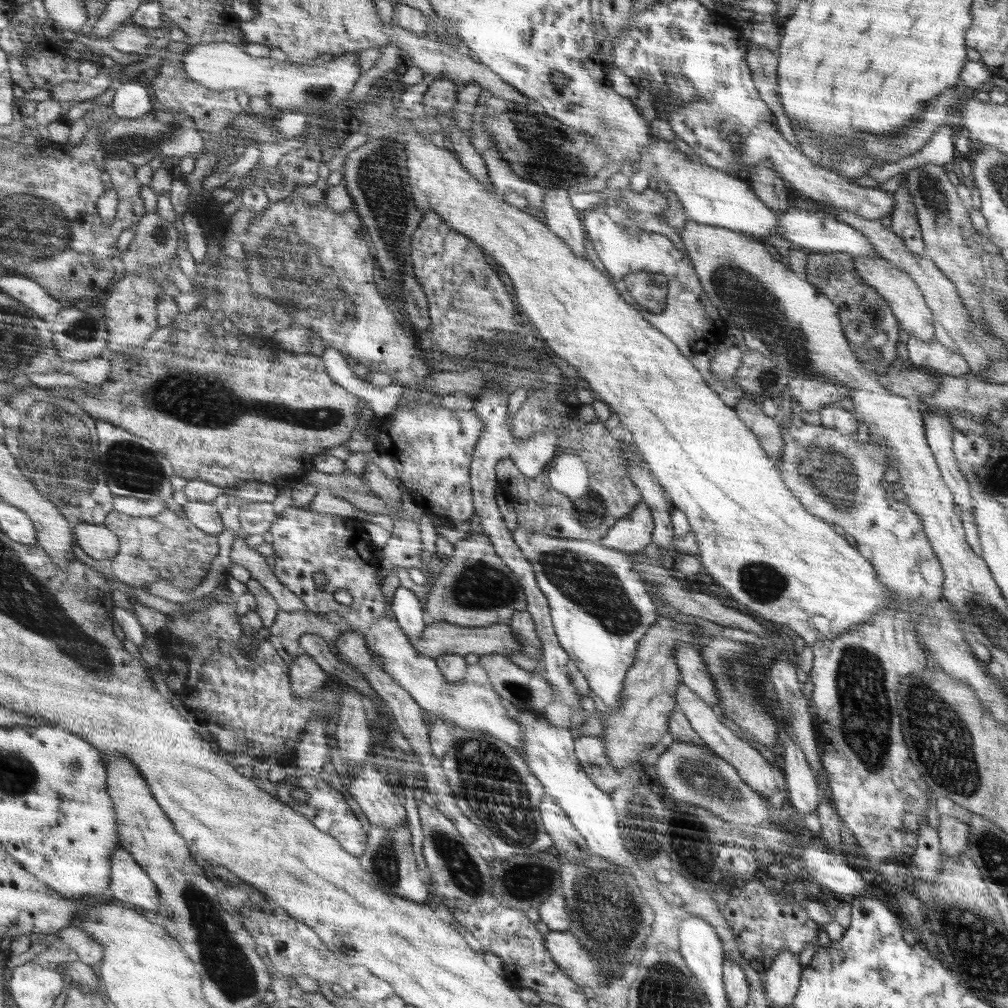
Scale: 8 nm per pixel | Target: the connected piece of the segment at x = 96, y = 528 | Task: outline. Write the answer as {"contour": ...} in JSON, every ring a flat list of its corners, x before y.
{"contour":[[82,523,75,528,77,542,92,558,113,559,121,550,121,538,105,524]]}

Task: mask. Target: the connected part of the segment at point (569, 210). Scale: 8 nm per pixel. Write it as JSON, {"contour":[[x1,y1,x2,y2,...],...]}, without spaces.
{"contour":[[566,189,545,190,544,212,546,225,566,241,569,248,581,257,586,263,589,261,586,255,584,239,587,234,582,220,578,218,576,209,570,202,570,195]]}

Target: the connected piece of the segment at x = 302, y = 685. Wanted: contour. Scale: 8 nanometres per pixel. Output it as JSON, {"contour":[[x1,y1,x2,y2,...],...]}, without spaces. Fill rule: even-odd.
{"contour":[[303,651,289,665,290,684,292,684,294,699,306,699,312,696,314,689,319,689,326,683,329,674,314,661,314,658]]}

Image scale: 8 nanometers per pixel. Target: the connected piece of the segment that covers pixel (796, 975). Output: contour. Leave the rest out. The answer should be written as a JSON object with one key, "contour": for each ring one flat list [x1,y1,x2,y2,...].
{"contour":[[780,950,770,968,764,972,765,996,773,1007,792,1004,800,986,802,967,799,956,790,950]]}

